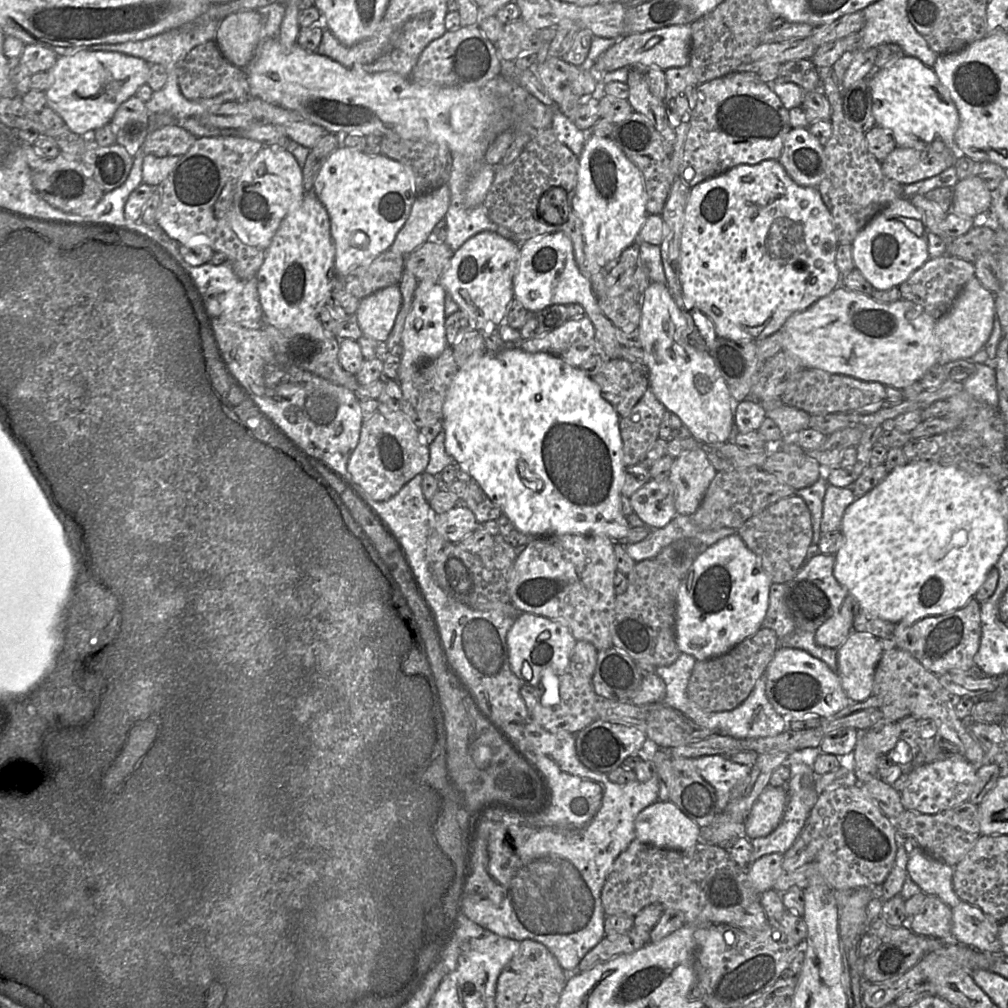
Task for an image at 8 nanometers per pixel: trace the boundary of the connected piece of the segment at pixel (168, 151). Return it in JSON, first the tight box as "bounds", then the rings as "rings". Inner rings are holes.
{"bounds":[141,124,197,156],"rings":[[[177,124],[152,129],[141,146],[145,155],[183,156],[197,137]]]}

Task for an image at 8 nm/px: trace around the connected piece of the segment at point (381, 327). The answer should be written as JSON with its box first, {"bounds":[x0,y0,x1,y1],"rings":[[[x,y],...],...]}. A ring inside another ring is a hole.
{"bounds":[356,286,402,344],"rings":[[[399,286],[384,288],[360,300],[356,318],[362,335],[384,344],[401,307],[402,296]]]}

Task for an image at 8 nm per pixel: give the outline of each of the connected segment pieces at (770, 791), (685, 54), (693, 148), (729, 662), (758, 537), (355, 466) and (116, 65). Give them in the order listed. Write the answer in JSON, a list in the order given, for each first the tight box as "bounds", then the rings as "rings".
[{"bounds":[744,785,788,840],"rings":[[[768,785],[755,801],[744,825],[749,840],[769,835],[780,824],[788,802],[783,787]]]},{"bounds":[593,24,691,74],"rings":[[[688,24],[672,25],[643,33],[624,35],[601,54],[593,68],[597,74],[603,74],[620,68],[681,68],[690,63],[691,27]]]},{"bounds":[679,73,792,188],"rings":[[[734,73],[699,84],[679,178],[693,188],[738,165],[778,161],[784,139],[792,129],[789,110],[784,107],[771,84]]]},{"bounds":[687,627,778,712],"rings":[[[762,627],[726,654],[703,661],[696,660],[687,687],[688,698],[706,712],[735,709],[747,699],[757,681],[764,677],[778,647],[776,633]]]},{"bounds":[737,495,813,584],"rings":[[[792,495],[751,517],[737,533],[746,546],[758,556],[773,584],[788,583],[806,563],[813,538],[811,511],[803,498]]]},{"bounds":[347,411,429,501],"rings":[[[401,411],[379,413],[363,419],[358,444],[352,452],[347,471],[354,483],[374,501],[386,501],[408,481],[423,474],[429,462],[429,448],[419,438],[419,429]]]},{"bounds":[46,52,149,137],"rings":[[[78,52],[70,56],[57,56],[54,66],[49,70],[52,84],[46,91],[46,106],[62,118],[71,132],[90,137],[95,130],[109,124],[119,106],[135,96],[142,85],[147,84],[149,66],[141,58],[119,52]]]}]

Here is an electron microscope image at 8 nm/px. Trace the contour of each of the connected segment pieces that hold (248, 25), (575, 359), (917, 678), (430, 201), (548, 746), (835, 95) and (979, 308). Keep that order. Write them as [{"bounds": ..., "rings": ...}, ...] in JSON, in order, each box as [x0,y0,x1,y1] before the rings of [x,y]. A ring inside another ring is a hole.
[{"bounds":[214,10,262,69],"rings":[[[256,10],[232,13],[220,22],[214,42],[229,63],[244,69],[261,42],[262,26]]]},{"bounds":[520,315,597,368],"rings":[[[586,315],[568,319],[545,335],[523,341],[520,350],[555,356],[566,364],[579,368],[597,352],[595,329]]]},{"bounds":[873,648,991,766],"rings":[[[899,648],[884,651],[876,668],[873,695],[890,696],[890,699],[903,702],[910,715],[917,720],[934,720],[938,728],[937,736],[959,747],[965,759],[975,766],[991,763],[981,744],[969,732],[965,721],[956,715],[956,704],[962,697],[953,695],[945,689],[938,676],[928,671],[907,651]]]},{"bounds":[389,184,450,257],"rings":[[[447,184],[430,193],[417,196],[389,251],[407,257],[423,245],[436,224],[445,218],[449,203],[450,190]]]},{"bounds":[460,721,658,975],"rings":[[[532,721],[508,723],[498,728],[515,749],[541,774],[549,789],[549,801],[544,810],[530,814],[502,805],[492,805],[483,811],[482,817],[474,827],[470,841],[468,871],[460,902],[460,910],[469,920],[499,936],[519,942],[534,940],[541,943],[556,957],[561,967],[569,975],[574,971],[578,971],[578,964],[582,958],[605,936],[604,920],[606,915],[601,902],[601,891],[614,861],[636,838],[634,822],[637,815],[658,800],[658,776],[646,782],[635,780],[627,784],[613,783],[608,779],[607,774],[594,772],[580,762],[575,749],[576,734],[570,732],[551,733]]]},{"bounds":[817,66,903,244],"rings":[[[832,66],[817,67],[822,92],[831,105],[832,135],[826,145],[824,177],[817,191],[829,210],[839,244],[852,244],[857,234],[890,203],[902,197],[903,185],[884,175],[881,162],[867,148],[865,133],[851,127],[843,114],[843,91]]]},{"bounds":[935,276,995,364],"rings":[[[973,276],[962,288],[949,310],[935,323],[935,335],[939,342],[943,364],[955,360],[969,360],[988,341],[994,324],[995,297],[977,277]]]}]

